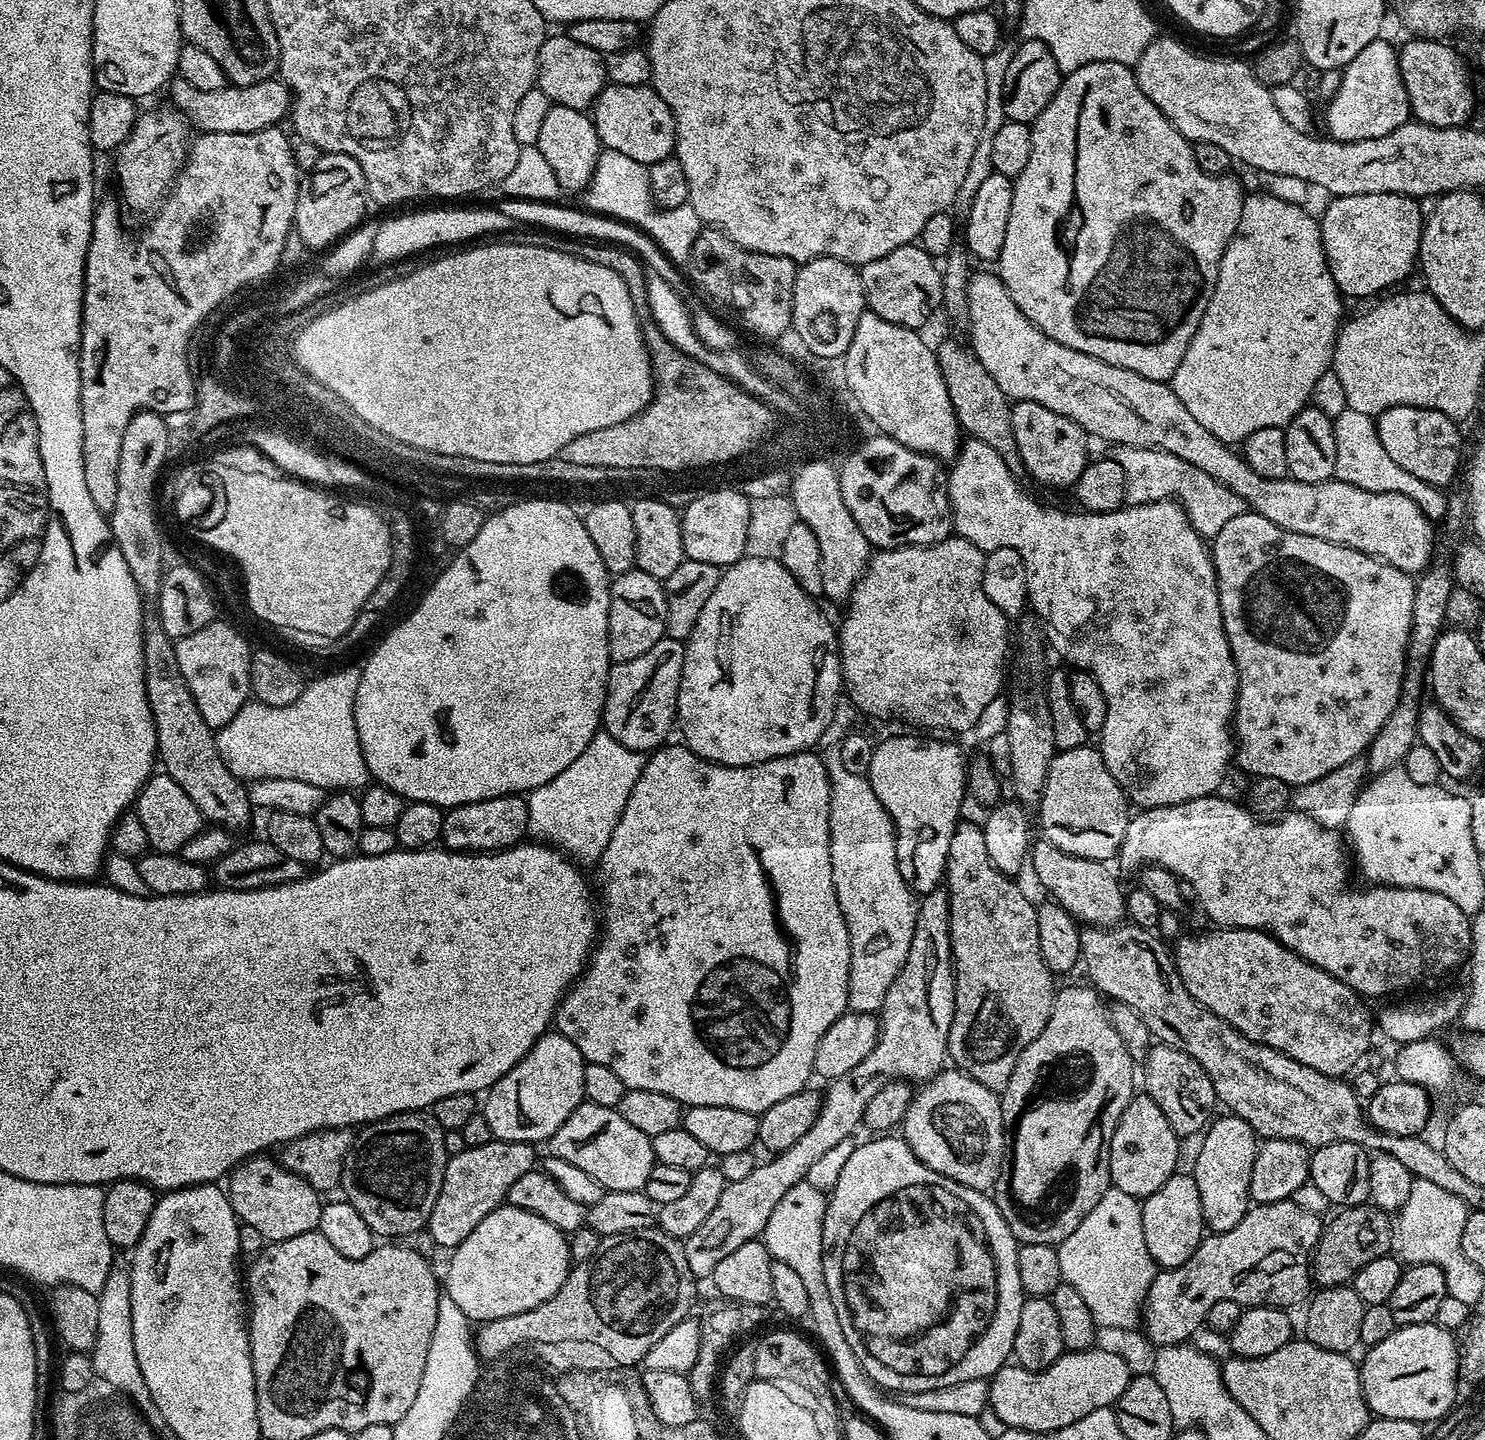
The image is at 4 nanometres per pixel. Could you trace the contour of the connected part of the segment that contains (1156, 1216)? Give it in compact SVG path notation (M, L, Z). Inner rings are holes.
M1173 1172L1161 1188L1154 1190L1154 1194L1143 1197L1140 1209L1146 1250L1150 1250L1150 1258L1156 1263L1157 1269L1167 1270L1182 1266L1182 1262L1186 1262L1186 1258L1194 1254L1206 1235L1202 1198L1198 1198L1198 1186L1194 1178L1186 1173Z

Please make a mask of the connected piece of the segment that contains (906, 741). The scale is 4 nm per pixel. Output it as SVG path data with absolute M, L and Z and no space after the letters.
M890 736L880 741L874 746L874 758L870 758L870 766L867 770L867 778L870 786L874 790L874 794L878 794L878 802L882 802L884 809L890 814L892 825L896 827L896 861L898 862L898 870L902 874L902 878L906 882L906 886L911 888L917 894L923 894L941 887L942 881L945 879L948 870L948 855L950 854L950 837L954 834L954 826L959 824L962 819L960 807L966 801L966 759L964 760L963 750L952 742L938 742L930 740L924 742L914 736Z

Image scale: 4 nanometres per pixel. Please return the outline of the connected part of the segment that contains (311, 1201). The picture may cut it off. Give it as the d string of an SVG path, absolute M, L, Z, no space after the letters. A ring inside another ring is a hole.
M257 1154L236 1165L226 1177L226 1191L236 1219L255 1226L265 1242L294 1238L298 1234L317 1231L320 1227L321 1193L298 1174L285 1168L279 1159Z

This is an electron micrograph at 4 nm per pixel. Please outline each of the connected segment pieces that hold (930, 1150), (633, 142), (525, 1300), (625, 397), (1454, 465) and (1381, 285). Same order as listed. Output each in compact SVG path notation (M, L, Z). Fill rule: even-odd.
M941 1070L937 1076L923 1085L913 1095L904 1115L902 1138L914 1150L914 1154L930 1170L950 1178L967 1188L995 1189L1000 1176L1000 1164L1004 1160L1004 1119L1000 1109L1000 1096L991 1092L982 1082L970 1078L959 1070Z
M608 84L600 91L600 97L591 109L601 145L609 152L626 154L634 162L650 165L662 162L676 150L676 123L674 114L666 102L648 84L642 86L618 86Z
M501 1206L493 1210L451 1253L448 1277L442 1284L469 1321L487 1322L534 1310L546 1298L558 1294L570 1271L568 1241L546 1218L521 1208Z
M521 242L472 247L476 246L465 247L465 252L456 252L453 256L442 257L441 260L432 260L429 264L414 269L409 276L397 275L377 288L357 291L353 300L332 306L328 312L314 318L309 325L296 333L295 363L322 386L330 389L354 414L370 426L385 432L390 438L423 450L461 455L479 461L534 463L559 457L566 442L590 430L602 430L618 422L626 422L631 416L637 416L651 402L654 395L652 363L640 333L630 290L626 290L626 282L622 282L616 271L598 266L598 262L584 260L581 256L560 252L559 249L528 246Z
M1395 405L1375 417L1375 424L1378 438L1387 453L1407 473L1441 490L1447 489L1447 484L1459 474L1461 425L1446 414L1438 410Z
M1354 194L1338 196L1327 201L1324 217L1319 217L1320 237L1326 262L1334 282L1345 297L1384 294L1399 280L1407 278L1418 264L1420 235L1424 233L1426 216L1420 212L1417 201L1402 194Z

